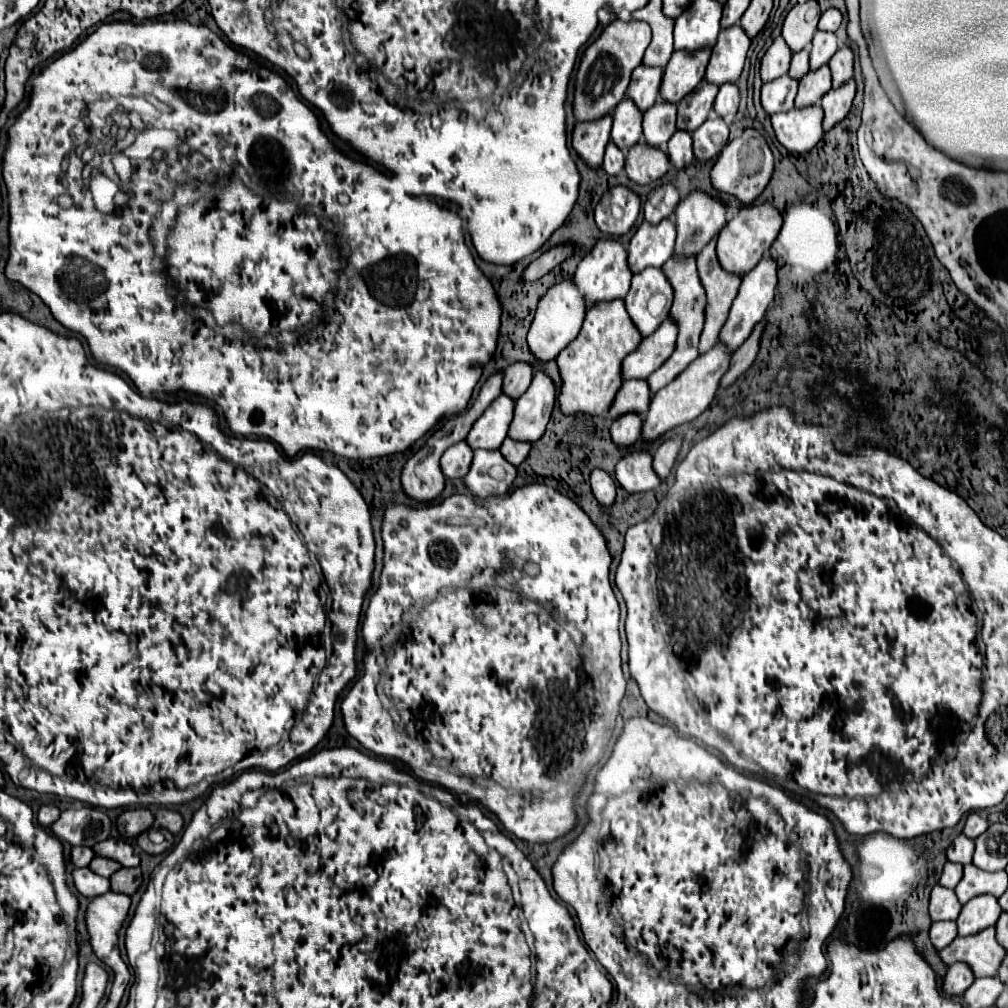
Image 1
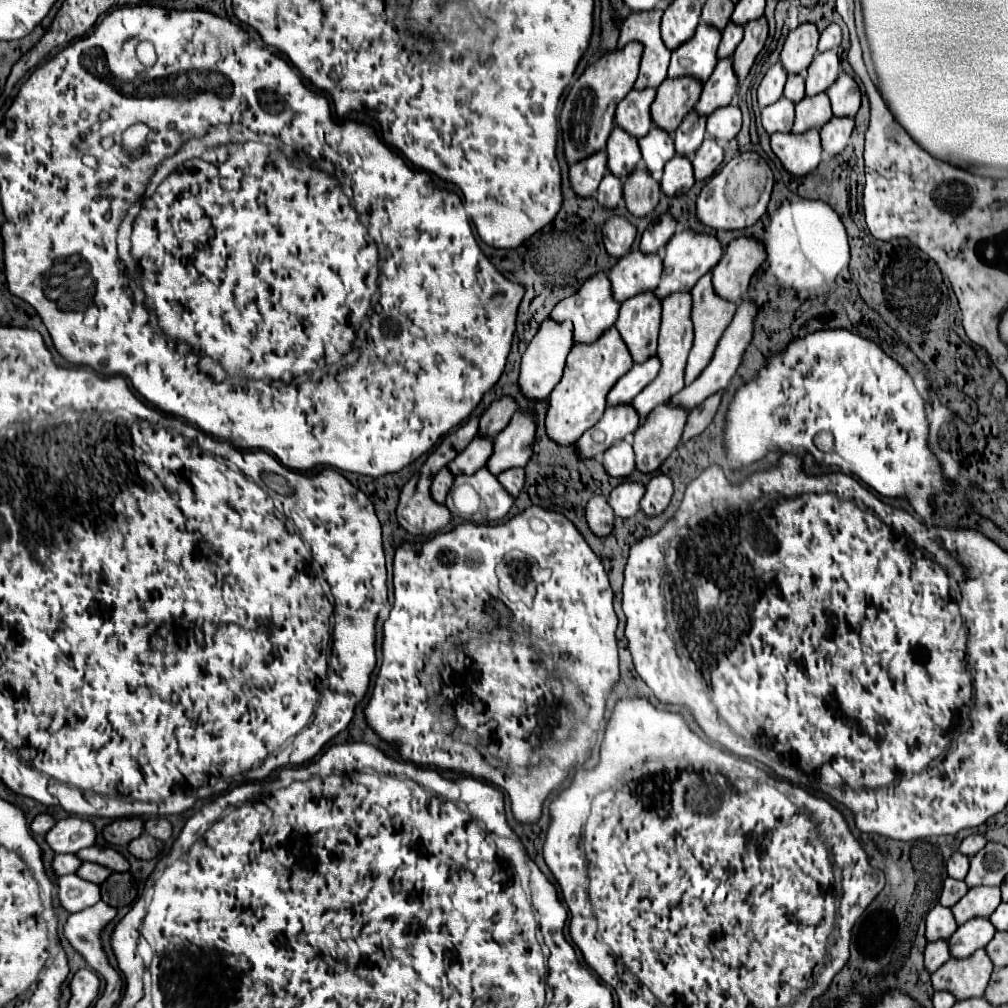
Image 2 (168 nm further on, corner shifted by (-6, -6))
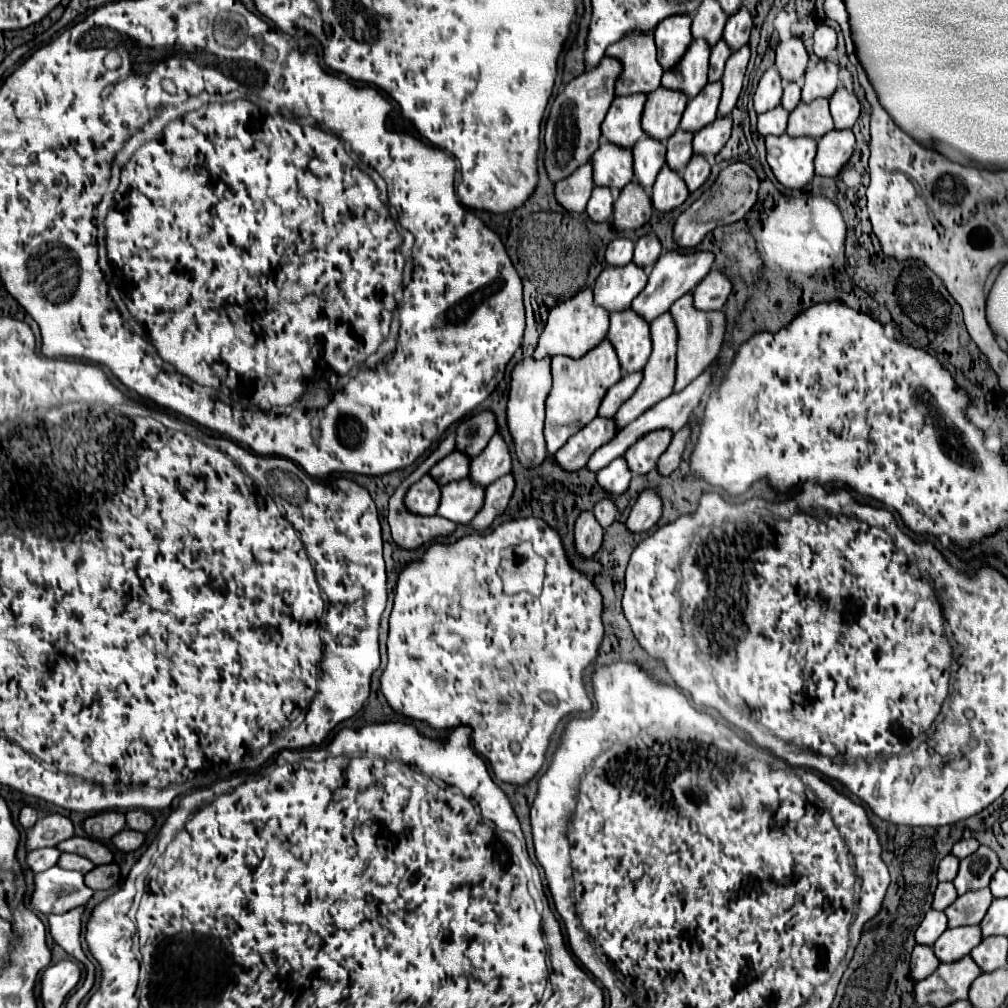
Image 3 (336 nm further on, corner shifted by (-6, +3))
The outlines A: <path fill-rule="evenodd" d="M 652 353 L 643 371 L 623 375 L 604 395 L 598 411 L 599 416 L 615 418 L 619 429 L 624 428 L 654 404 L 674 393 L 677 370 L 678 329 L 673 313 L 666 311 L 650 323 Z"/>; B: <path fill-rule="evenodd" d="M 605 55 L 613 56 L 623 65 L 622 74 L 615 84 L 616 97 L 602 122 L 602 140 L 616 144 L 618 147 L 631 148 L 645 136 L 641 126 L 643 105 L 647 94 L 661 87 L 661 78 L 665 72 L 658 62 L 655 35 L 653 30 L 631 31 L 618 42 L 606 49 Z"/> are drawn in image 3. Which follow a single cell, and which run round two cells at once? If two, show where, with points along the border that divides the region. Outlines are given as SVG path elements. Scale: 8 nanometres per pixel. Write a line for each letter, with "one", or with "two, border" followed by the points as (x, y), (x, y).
A: two, border (643, 371), (637, 387), (619, 407), (613, 417)
B: two, border (617, 95), (633, 94), (636, 92), (643, 92), (646, 95)

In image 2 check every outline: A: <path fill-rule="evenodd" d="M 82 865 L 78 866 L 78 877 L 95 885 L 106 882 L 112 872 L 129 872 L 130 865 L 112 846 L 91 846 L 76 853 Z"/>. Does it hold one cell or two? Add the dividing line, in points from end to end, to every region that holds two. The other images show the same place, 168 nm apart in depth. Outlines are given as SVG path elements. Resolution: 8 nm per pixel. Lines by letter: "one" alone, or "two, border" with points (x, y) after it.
A: two, border (83, 862), (95, 862), (106, 866), (112, 871)

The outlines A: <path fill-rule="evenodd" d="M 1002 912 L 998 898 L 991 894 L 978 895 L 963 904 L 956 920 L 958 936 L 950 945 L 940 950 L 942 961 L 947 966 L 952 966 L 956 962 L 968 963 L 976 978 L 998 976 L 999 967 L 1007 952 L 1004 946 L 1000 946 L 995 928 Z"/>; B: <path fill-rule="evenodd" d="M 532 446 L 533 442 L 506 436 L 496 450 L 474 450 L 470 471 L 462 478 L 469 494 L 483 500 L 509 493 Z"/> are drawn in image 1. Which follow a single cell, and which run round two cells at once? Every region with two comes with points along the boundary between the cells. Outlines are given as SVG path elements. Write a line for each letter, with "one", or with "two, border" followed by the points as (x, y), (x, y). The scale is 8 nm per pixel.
A: two, border (994, 926), (990, 925), (978, 932), (958, 936)
B: two, border (499, 447), (499, 451), (510, 462), (519, 467)

